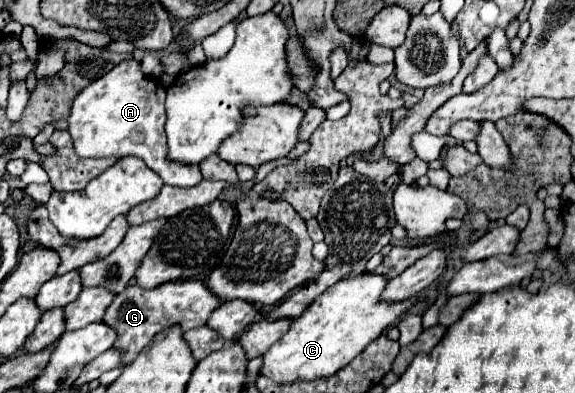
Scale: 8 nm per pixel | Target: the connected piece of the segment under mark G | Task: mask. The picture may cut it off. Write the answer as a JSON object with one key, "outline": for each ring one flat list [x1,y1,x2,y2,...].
{"outline":[[199,279,169,281,155,289,143,289,137,283,133,283,113,299,113,303,107,307,103,321,119,333,115,347,123,351,123,361,127,365,141,353,141,349,161,329,175,325,175,323,179,323,185,331,205,325,211,311,215,311,215,307,219,307,219,305,221,305,219,299,215,299,215,295,211,295,211,289]]}

